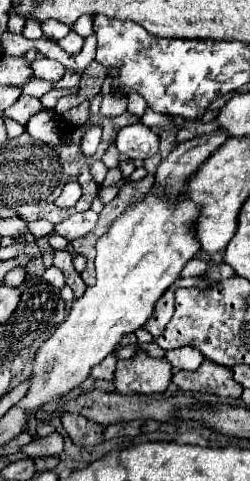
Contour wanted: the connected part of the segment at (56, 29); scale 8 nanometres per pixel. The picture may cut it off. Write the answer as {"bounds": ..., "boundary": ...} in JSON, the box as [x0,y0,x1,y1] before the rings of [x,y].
{"bounds":[41,19,70,42],"boundary":[[[50,19],[41,23],[43,34],[56,42],[64,38],[70,31],[70,27],[58,22],[57,20]]]}

